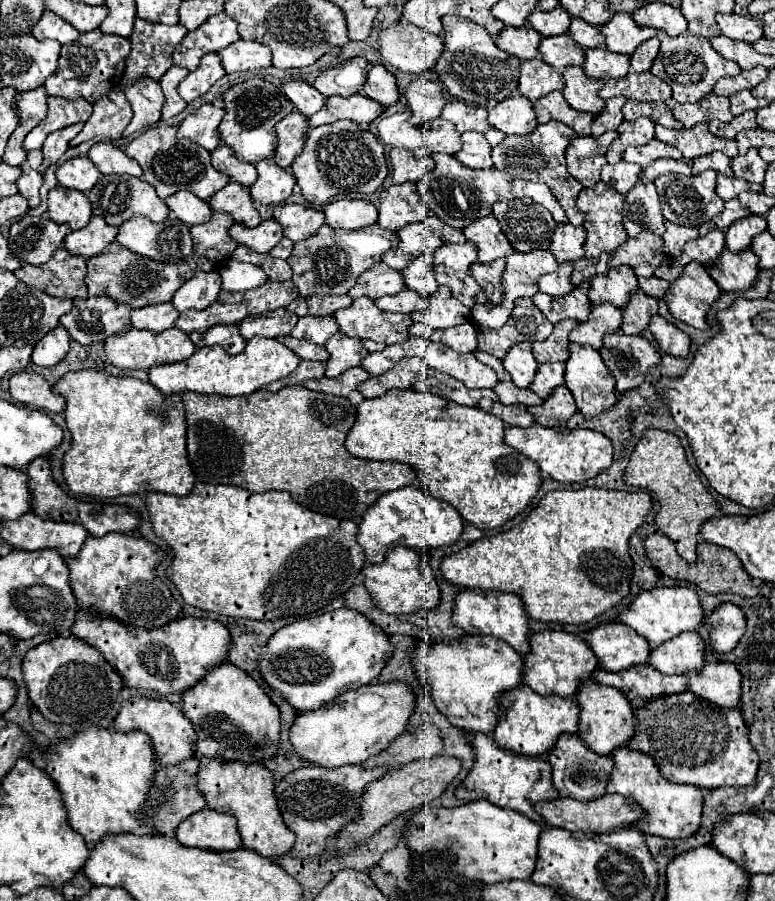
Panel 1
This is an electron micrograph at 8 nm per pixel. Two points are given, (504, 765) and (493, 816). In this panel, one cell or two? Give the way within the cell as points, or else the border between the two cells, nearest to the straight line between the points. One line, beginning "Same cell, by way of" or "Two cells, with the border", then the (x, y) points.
Two cells, with the border (466, 803), (476, 800), (488, 800), (488, 802), (500, 808), (520, 812), (520, 814), (524, 814), (524, 816), (527, 816), (530, 820), (544, 828)

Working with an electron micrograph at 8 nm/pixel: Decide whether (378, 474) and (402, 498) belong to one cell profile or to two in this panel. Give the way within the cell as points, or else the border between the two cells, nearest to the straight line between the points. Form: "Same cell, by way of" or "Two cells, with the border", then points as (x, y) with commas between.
Two cells, with the border (359, 525), (366, 510), (380, 496), (392, 492), (392, 490), (398, 490), (398, 488), (421, 484)

